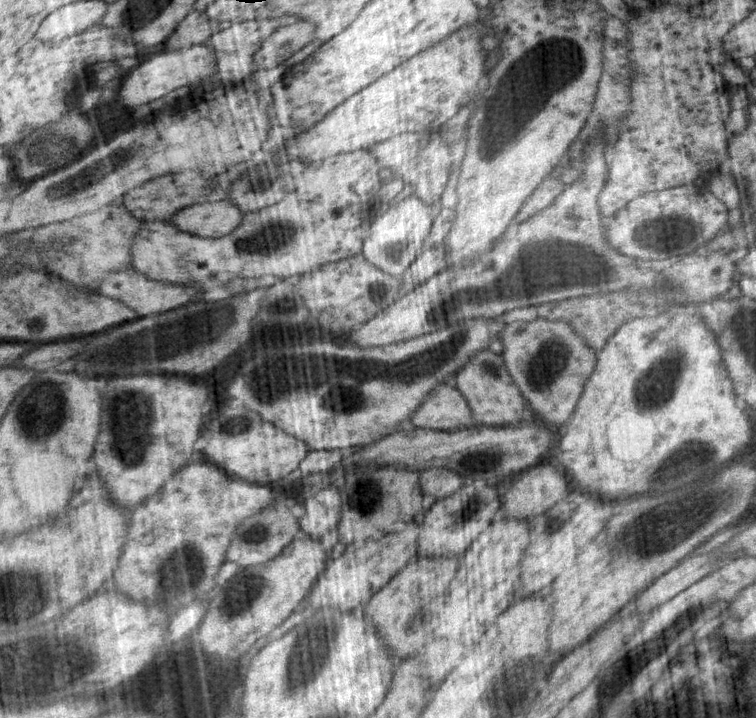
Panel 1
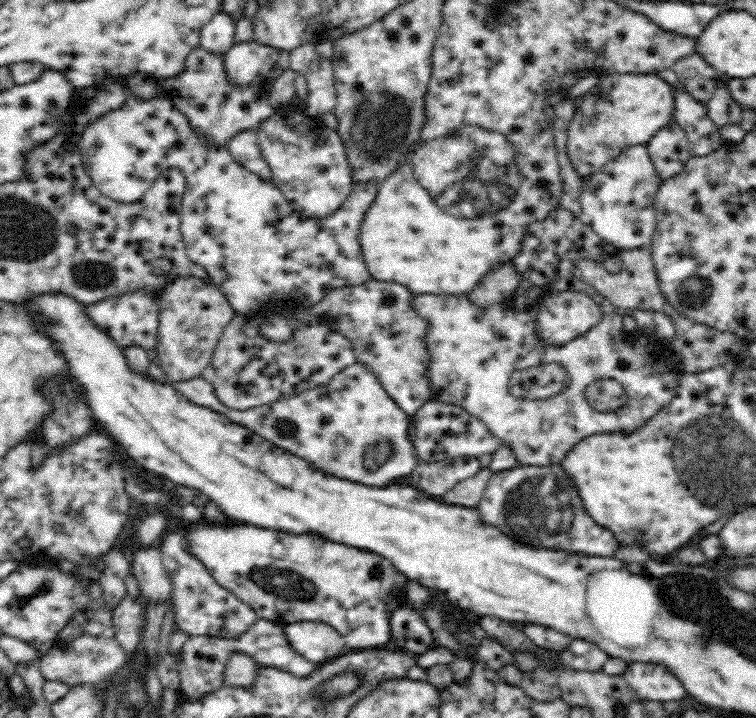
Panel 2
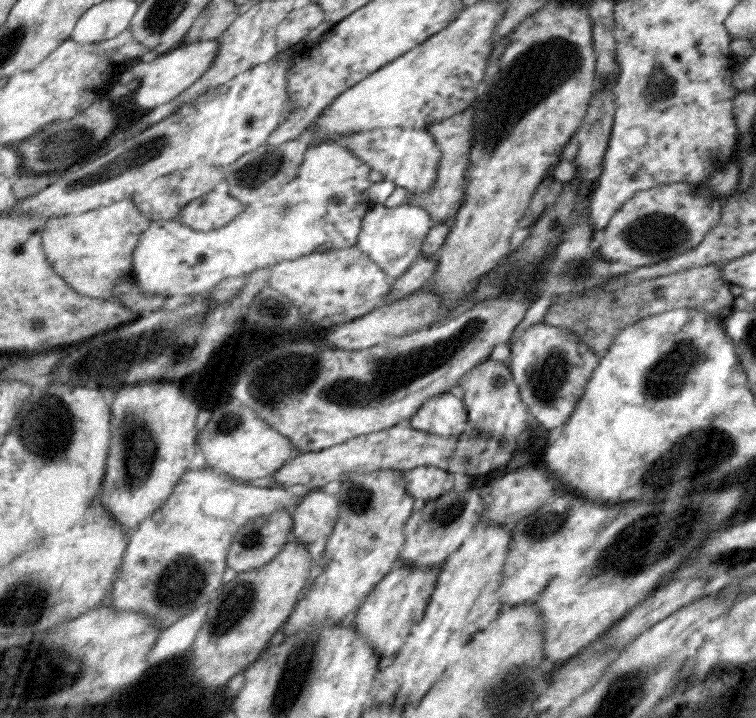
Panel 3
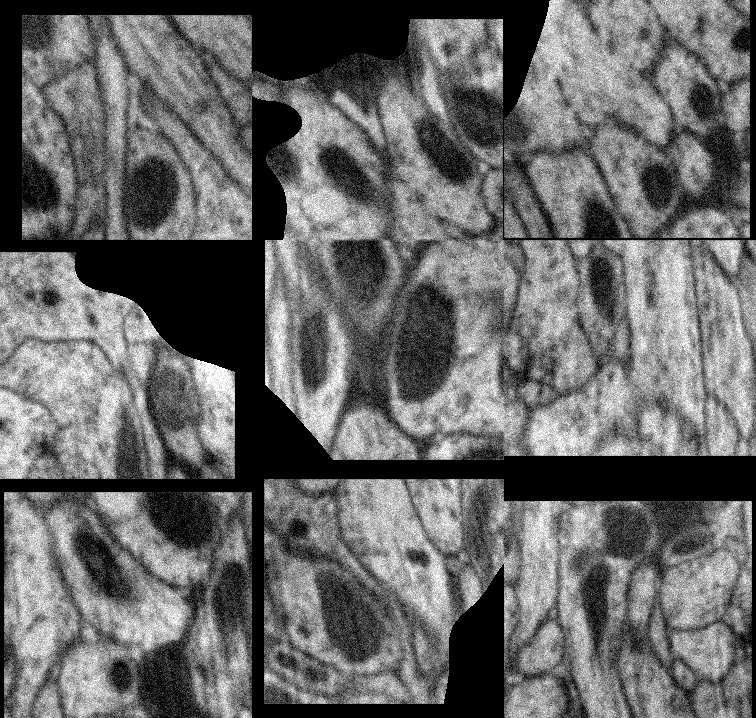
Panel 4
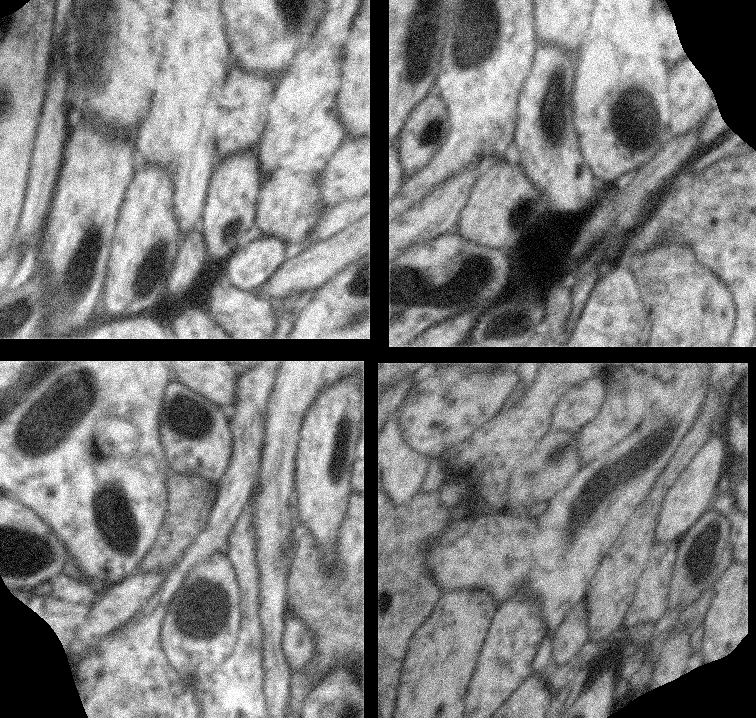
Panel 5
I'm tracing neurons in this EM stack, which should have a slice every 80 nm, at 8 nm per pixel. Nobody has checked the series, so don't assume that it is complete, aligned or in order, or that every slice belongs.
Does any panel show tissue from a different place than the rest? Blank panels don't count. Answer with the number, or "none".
2

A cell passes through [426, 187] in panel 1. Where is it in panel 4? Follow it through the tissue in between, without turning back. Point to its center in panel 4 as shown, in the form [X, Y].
[659, 301]

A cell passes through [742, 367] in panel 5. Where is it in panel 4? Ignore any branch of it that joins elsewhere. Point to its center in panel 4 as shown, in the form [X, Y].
[141, 359]

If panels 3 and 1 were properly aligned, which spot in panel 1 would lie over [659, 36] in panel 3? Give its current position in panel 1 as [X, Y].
[659, 49]

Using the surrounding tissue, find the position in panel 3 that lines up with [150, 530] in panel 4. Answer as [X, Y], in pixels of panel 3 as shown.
[79, 454]

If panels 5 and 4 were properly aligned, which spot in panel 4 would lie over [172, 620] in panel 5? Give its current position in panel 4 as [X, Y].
[136, 226]

